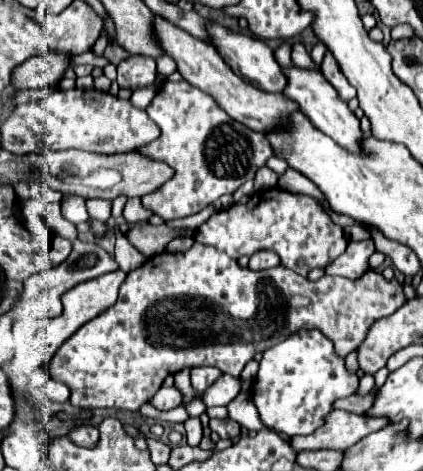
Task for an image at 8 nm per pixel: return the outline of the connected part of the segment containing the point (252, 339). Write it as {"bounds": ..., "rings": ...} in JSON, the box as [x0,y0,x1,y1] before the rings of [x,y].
{"bounds":[47,242,403,412],"rings":[[[195,242],[183,254],[163,252],[131,270],[119,288],[117,302],[67,338],[67,342],[49,358],[47,370],[51,380],[69,386],[69,404],[77,408],[119,408],[137,412],[143,404],[151,402],[167,374],[175,374],[185,366],[217,366],[225,374],[239,376],[243,366],[255,354],[283,342],[283,338],[301,328],[319,328],[333,342],[339,358],[345,358],[359,346],[375,320],[391,316],[403,306],[403,302],[403,286],[395,278],[387,282],[373,270],[367,270],[357,280],[325,276],[311,282],[283,266],[261,272],[241,268],[227,254]]]}

